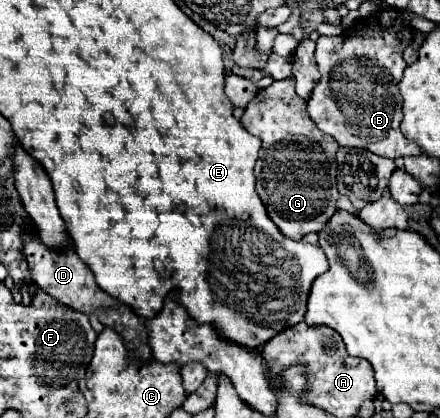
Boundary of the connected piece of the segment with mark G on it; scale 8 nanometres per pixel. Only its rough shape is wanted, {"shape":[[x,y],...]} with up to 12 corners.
{"shape":[[294,78],[246,106],[262,140],[256,190],[286,238],[318,232],[338,200],[338,142]]}

